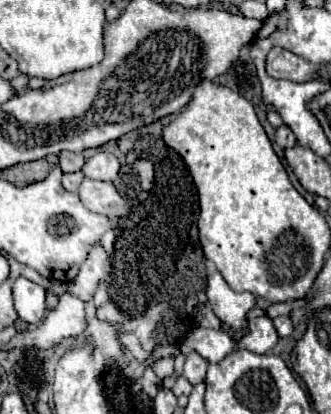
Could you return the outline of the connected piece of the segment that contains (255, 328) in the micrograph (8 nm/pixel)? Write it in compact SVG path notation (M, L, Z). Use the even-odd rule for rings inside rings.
M268 316L250 318L248 322L248 334L240 340L238 348L246 348L256 354L266 354L278 344L278 332Z

